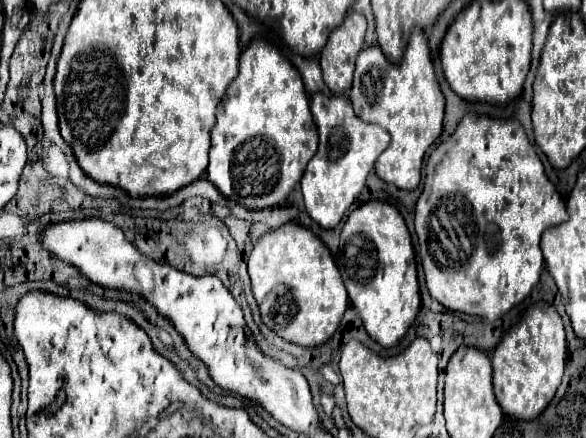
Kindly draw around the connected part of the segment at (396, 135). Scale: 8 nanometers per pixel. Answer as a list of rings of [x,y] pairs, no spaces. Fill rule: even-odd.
[[[414,27],[400,65],[390,63],[380,47],[362,49],[356,59],[350,103],[360,119],[376,123],[390,133],[390,145],[376,161],[376,175],[400,189],[416,189],[420,185],[424,155],[440,137],[444,121],[444,95],[434,75],[426,33]]]

